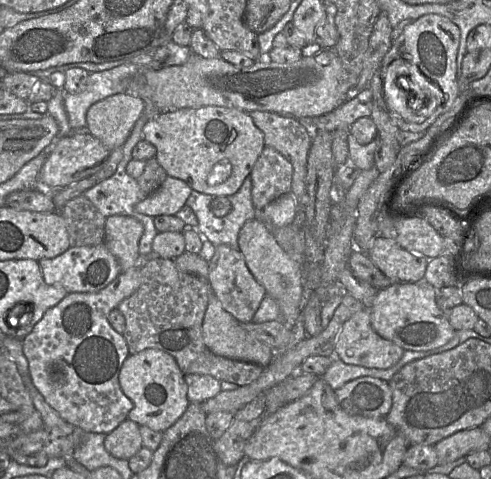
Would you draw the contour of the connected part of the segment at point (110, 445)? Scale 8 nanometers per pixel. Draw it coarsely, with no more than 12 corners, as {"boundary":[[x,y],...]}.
{"boundary":[[125,419],[104,447],[128,460],[143,447],[139,425]]}

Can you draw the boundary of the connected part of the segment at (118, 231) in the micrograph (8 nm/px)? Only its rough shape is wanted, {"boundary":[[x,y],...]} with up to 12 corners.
{"boundary":[[133,217],[106,218],[104,244],[122,272],[141,267],[143,231]]}

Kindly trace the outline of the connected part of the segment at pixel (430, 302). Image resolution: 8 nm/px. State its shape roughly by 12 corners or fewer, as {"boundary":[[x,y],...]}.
{"boundary":[[424,280],[378,290],[373,330],[404,351],[445,345],[455,330]]}

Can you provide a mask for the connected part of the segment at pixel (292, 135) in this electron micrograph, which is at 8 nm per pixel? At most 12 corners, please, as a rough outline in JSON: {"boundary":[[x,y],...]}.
{"boundary":[[247,112],[272,147],[293,167],[291,193],[306,206],[311,129],[300,120]]}

